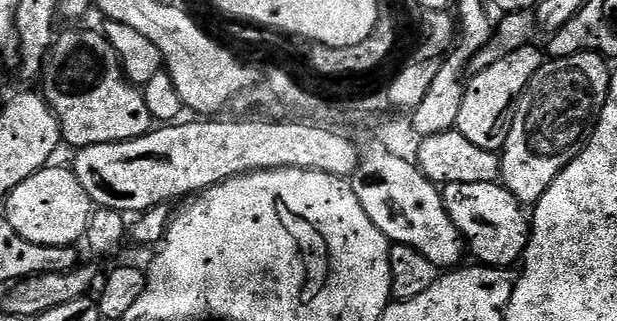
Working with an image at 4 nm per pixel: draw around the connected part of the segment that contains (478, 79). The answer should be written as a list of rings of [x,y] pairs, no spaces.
[[[526,45],[515,49],[515,53],[508,57],[503,57],[503,61],[495,61],[495,65],[476,72],[465,84],[463,106],[459,109],[455,130],[467,137],[471,145],[479,145],[479,149],[500,152],[511,133],[517,101],[527,89],[533,74],[541,68],[542,62],[543,56],[533,45]]]

